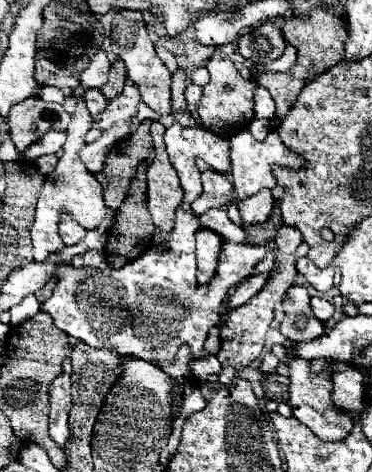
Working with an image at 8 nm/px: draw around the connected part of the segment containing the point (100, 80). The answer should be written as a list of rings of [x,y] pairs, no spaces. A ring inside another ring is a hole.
[[[99,49],[99,51],[93,55],[89,67],[79,75],[81,85],[83,85],[85,89],[93,89],[93,87],[101,89],[101,87],[107,83],[107,79],[109,79],[109,67],[111,67],[111,63],[109,63],[109,59],[107,59],[107,53],[105,53],[103,49]]]

